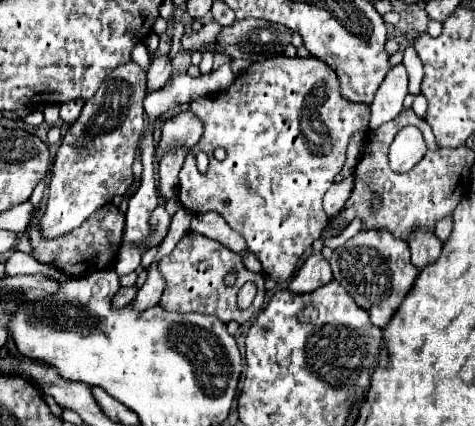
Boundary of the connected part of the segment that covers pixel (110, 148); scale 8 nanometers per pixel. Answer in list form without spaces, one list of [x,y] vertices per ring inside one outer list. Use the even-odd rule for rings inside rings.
[[[128,62],[114,68],[96,96],[86,100],[80,118],[70,124],[54,158],[48,204],[40,220],[42,238],[58,238],[72,232],[88,216],[128,192],[134,182],[132,164],[144,132],[144,96],[146,72],[138,64]]]

